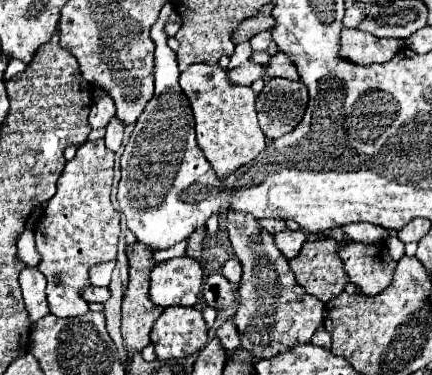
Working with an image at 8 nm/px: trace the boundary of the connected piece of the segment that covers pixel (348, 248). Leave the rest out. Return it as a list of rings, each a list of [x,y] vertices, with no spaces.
[[[343,239],[339,257],[349,283],[353,283],[363,295],[377,295],[387,289],[387,283],[393,281],[397,261],[391,259],[385,243],[365,245],[355,241],[347,243],[347,239]]]

